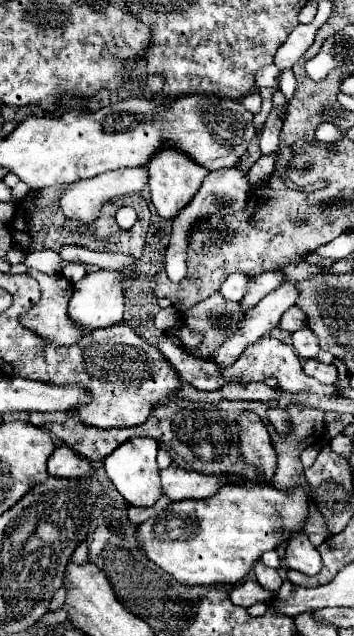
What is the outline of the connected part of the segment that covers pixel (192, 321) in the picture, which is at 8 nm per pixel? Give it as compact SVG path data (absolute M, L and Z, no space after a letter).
M216 291L208 299L186 309L182 323L190 331L202 335L198 357L216 363L214 353L226 341L226 337L238 329L238 323L244 319L244 315L246 311L238 301L226 301L226 297Z

